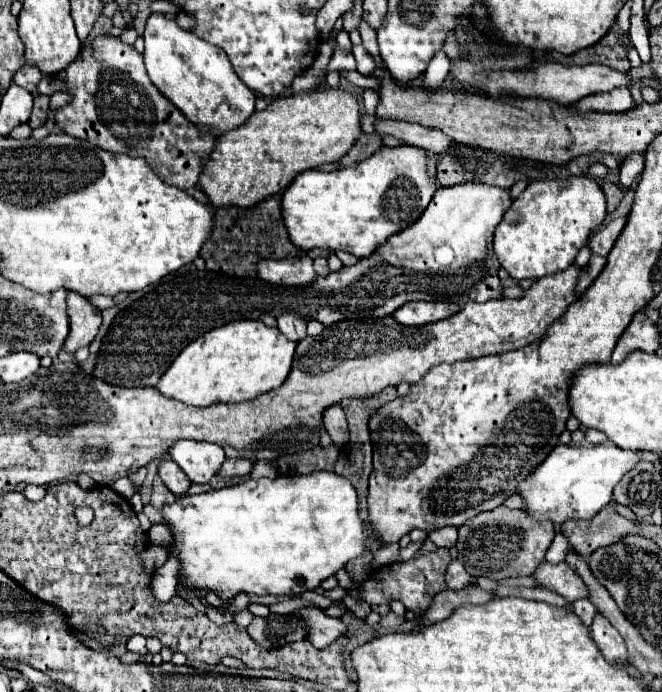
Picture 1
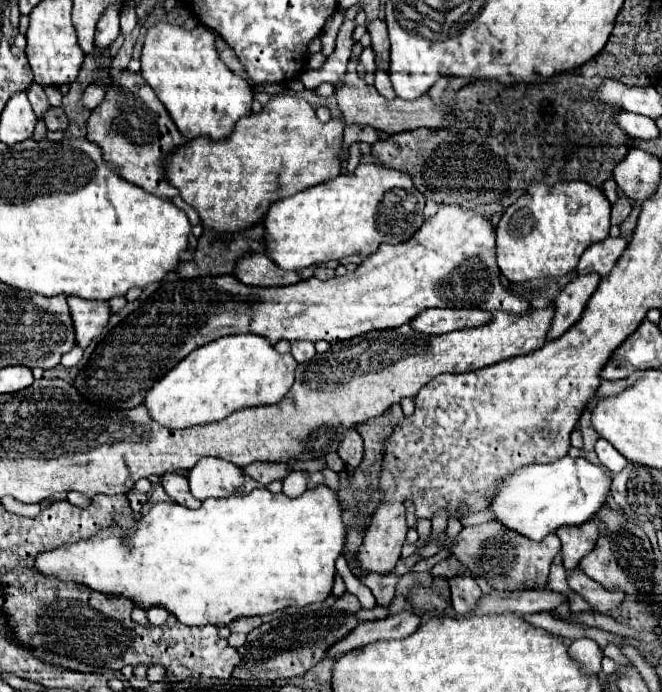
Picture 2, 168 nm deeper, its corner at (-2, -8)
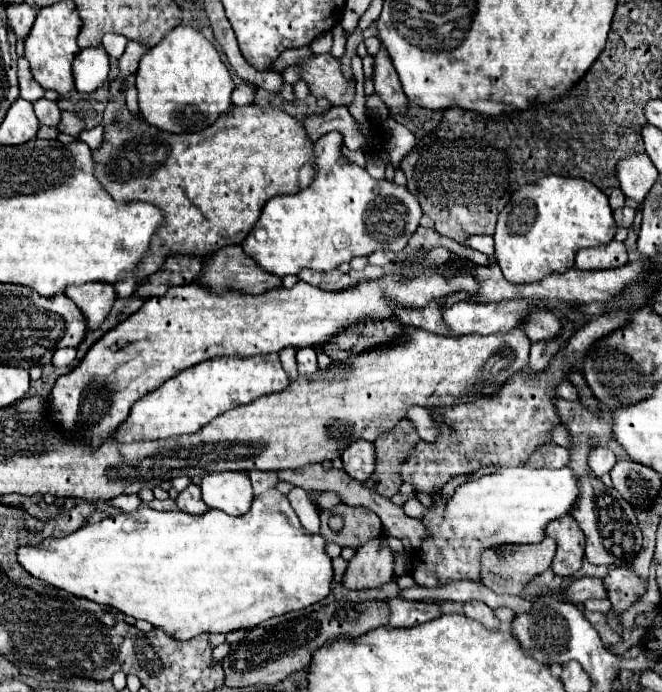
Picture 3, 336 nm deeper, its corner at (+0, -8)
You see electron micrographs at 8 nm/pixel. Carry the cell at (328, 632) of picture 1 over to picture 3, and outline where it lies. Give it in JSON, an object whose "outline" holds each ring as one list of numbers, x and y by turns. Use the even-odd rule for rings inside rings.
{"outline":[[407,599,389,601,389,609,391,609,391,617,389,617,391,627,415,627,443,615,441,607,435,603,407,601]]}

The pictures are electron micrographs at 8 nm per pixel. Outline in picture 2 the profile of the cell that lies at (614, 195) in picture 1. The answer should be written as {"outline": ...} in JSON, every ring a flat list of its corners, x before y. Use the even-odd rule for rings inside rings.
{"outline":[[619,197,611,207,611,223,619,225,631,213,631,201,627,197]]}

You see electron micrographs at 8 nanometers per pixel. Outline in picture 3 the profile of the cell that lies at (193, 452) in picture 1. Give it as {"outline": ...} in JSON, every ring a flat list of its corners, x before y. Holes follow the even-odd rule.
{"outline":[[225,471,225,473,209,473,201,481,203,501,211,509,219,509,227,515,239,517,251,509,253,489,247,473,241,471]]}

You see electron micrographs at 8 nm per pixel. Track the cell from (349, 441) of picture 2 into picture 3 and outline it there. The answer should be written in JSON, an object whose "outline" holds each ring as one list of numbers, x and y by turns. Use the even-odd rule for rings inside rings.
{"outline":[[355,441,343,451,341,459,343,469,357,481,367,481,375,471,375,447,369,441]]}

